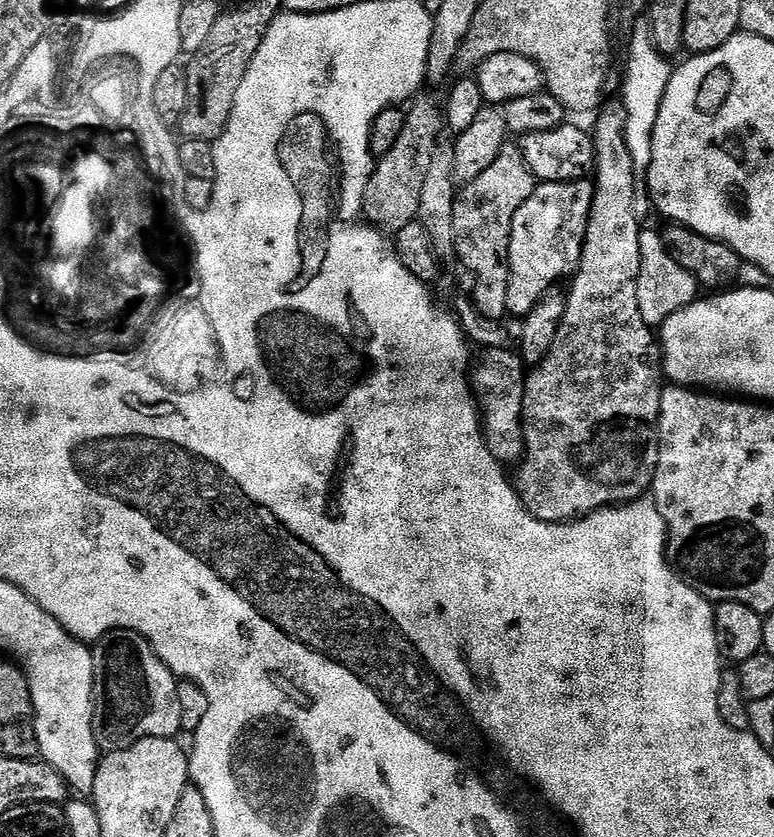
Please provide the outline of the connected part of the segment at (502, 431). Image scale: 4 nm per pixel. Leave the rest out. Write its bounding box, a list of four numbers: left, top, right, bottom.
[471,348,526,465]

